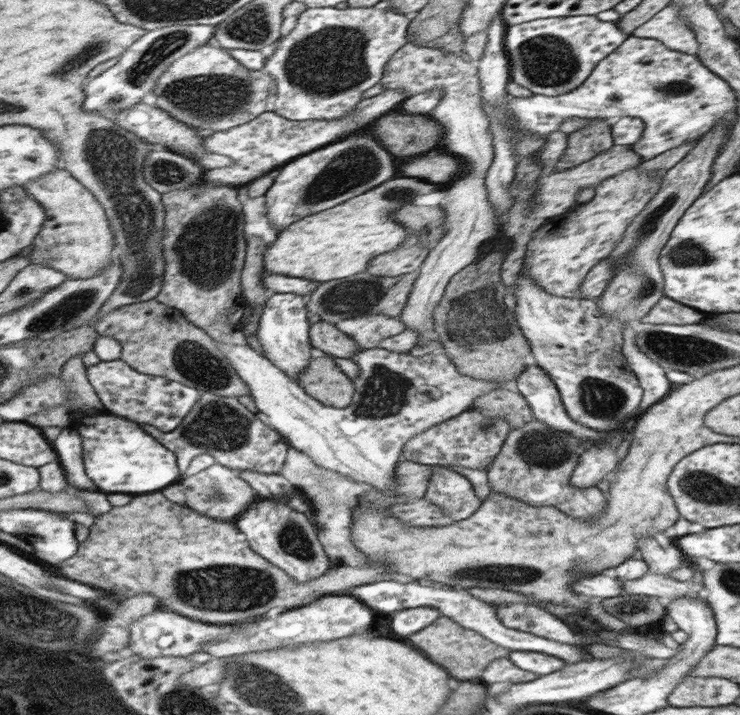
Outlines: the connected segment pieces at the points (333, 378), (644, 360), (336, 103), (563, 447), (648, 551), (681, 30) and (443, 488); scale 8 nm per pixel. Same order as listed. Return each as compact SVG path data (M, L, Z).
M325 353L320 358L310 358L297 382L312 398L334 408L348 407L356 393L349 375Z
M626 323L622 331L623 344L618 351L623 353L627 364L634 371L643 388L642 402L638 406L638 416L640 417L648 408L660 402L670 392L672 384L665 376L666 370L638 350L635 326Z
M336 7L307 8L300 14L296 26L280 37L276 49L265 59L263 69L275 78L276 96L272 111L294 121L337 120L362 101L362 92L376 86L382 78L382 68L408 42L410 20L404 13L378 8L338 9Z
M534 417L529 424L514 429L506 437L501 452L486 470L489 486L494 492L506 494L530 506L554 506L572 518L596 520L606 508L602 491L596 486L576 488L570 482L578 459L586 447L584 440L552 430Z
M648 535L638 539L638 548L641 557L648 563L649 572L656 575L666 575L668 578L673 570L689 563L675 543L661 546Z
M669 3L654 17L646 21L632 34L640 38L655 38L670 50L686 54L698 54L698 39L688 21L680 15L680 5Z
M432 465L429 488L423 498L438 505L455 521L476 513L482 504L466 477L440 465Z

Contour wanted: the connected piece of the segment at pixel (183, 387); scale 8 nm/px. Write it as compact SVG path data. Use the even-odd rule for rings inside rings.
M124 360L104 361L88 367L90 382L98 391L108 413L151 424L164 432L176 430L201 398L197 387L175 381L173 377L152 376L134 370Z

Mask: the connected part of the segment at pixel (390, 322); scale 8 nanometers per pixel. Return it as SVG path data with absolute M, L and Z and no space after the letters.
M364 314L341 320L335 326L354 338L361 350L378 348L386 338L394 337L406 329L400 317L392 318L386 314Z

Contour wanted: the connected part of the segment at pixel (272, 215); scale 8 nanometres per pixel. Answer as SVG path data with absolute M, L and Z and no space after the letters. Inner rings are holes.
M361 129L360 134L352 134L346 140L336 140L317 151L302 155L278 172L264 196L268 219L274 229L278 228L277 234L292 222L364 194L390 180L395 174L390 154L368 132L361 132Z

